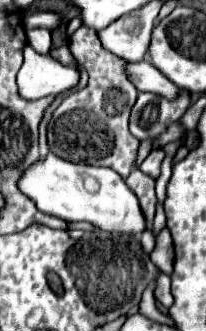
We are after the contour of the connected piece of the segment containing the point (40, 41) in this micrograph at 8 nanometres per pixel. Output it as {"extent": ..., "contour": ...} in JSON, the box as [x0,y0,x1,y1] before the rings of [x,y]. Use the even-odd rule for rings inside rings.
{"extent":[27,28,51,54],"contour":[[[33,28],[27,30],[29,46],[33,46],[39,54],[47,54],[51,50],[51,32],[47,28]]]}

